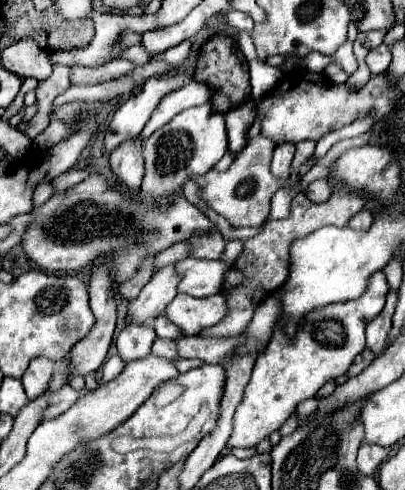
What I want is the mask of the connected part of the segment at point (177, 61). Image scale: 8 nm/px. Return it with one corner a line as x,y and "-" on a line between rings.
186,40
186,42
178,44
178,46
174,46
174,48
166,50
166,52
162,52
162,54
156,54
152,60
164,60
164,62
168,62
168,64
182,66
182,62
184,62
184,60
188,58
188,54
190,54
190,48
192,48
192,42

